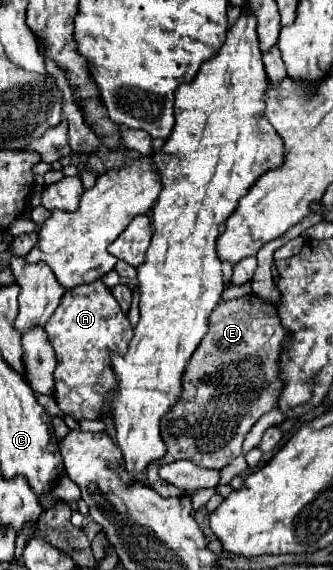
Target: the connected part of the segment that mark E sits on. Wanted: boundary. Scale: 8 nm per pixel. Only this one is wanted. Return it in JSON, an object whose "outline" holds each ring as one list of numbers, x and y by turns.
{"outline":[[245,294,241,298,217,304,213,316,209,318,209,332,205,334,205,340,201,340,201,344,197,346,197,352,193,352,189,368,185,368,185,388,181,400,177,402,177,408,173,408,173,412,169,412,165,420,161,420,161,436,167,444,167,456,161,458,157,466,161,468,163,464,171,464,177,460,191,460,199,466,221,470,235,456,239,456,243,440,253,424,265,412,277,406,277,392,281,390,281,382,277,378,277,360,281,342,287,338,289,332,283,330,277,308,261,300,257,294]]}

